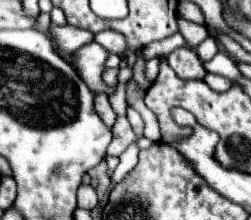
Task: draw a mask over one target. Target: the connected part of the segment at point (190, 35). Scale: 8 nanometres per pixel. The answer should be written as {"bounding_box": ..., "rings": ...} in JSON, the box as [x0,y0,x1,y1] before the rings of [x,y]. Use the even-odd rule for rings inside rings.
{"bounding_box":[177,16,209,48],"rings":[[[177,16],[177,24],[179,24],[179,32],[181,32],[183,38],[189,42],[191,48],[197,48],[199,42],[209,36],[207,30],[205,30],[205,26],[195,24],[195,22],[189,22],[189,20],[185,20],[183,16]]]}

